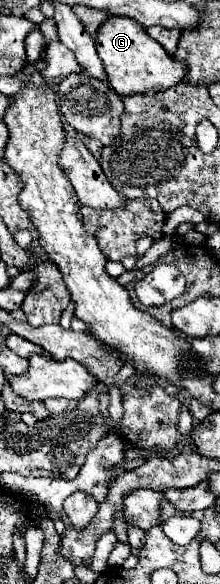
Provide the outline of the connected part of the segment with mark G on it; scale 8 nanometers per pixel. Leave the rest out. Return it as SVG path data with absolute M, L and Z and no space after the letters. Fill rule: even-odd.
M109 16L101 24L101 28L97 32L97 54L103 62L111 88L119 96L165 92L167 88L179 84L187 74L187 64L183 60L169 56L165 52L165 48L159 46L145 32L145 28L141 28L141 24L135 24L135 20L131 20L127 16Z

